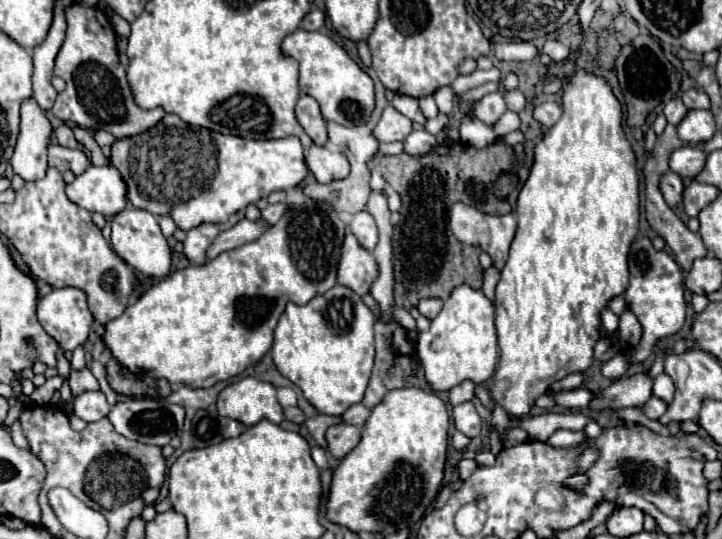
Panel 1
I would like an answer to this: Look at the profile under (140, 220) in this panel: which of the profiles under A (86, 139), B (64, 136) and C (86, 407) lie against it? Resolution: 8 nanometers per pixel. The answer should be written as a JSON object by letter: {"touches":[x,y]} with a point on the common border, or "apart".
{"A":"apart","B":"apart","C":"apart"}

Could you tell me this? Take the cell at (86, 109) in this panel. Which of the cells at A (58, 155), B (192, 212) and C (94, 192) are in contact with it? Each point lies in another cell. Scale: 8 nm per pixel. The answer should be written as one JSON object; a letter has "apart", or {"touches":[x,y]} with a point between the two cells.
{"A":"apart","B":{"touches":[142,132]},"C":"apart"}

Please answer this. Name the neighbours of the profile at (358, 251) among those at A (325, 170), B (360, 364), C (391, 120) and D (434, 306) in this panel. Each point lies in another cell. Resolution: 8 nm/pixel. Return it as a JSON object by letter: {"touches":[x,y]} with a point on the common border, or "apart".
{"A":"apart","B":{"touches":[351,289]},"C":"apart","D":"apart"}

